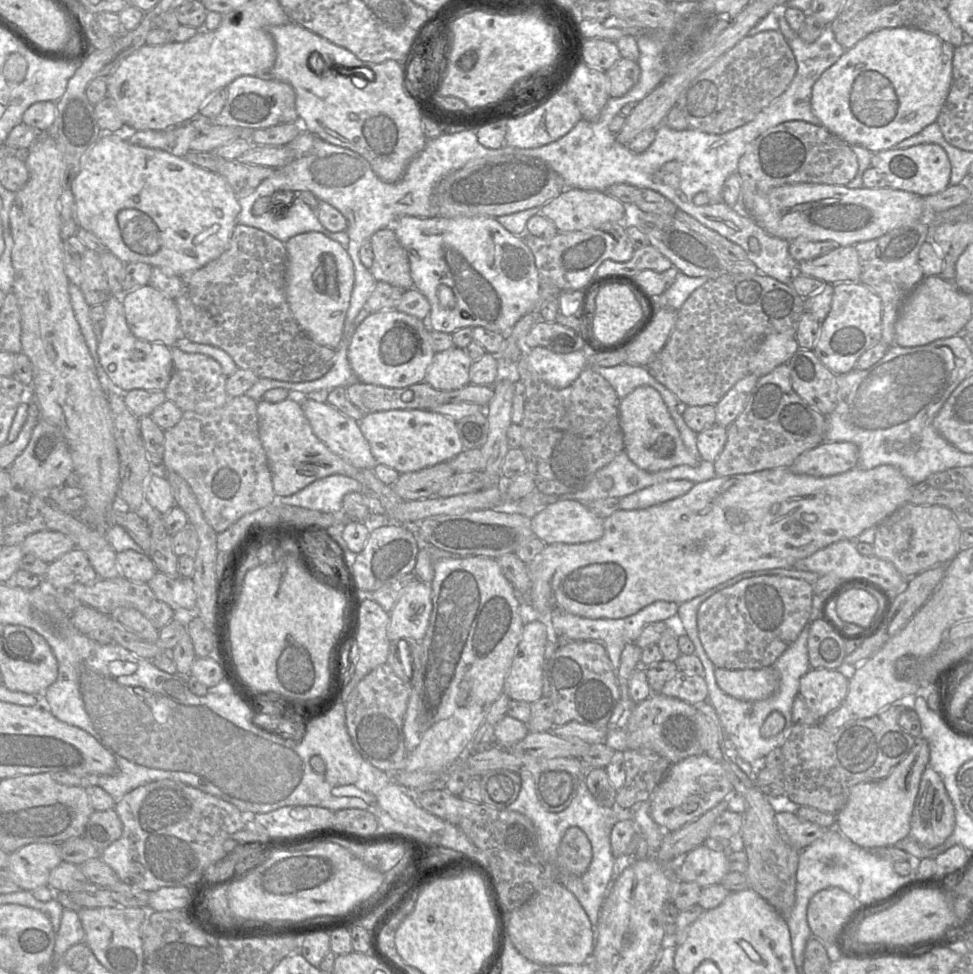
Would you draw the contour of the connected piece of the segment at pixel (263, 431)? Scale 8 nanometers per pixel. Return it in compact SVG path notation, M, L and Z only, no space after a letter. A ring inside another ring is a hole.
M290 396L277 403L269 403L265 400L258 401L259 435L267 457L275 494L290 496L315 480L339 474L357 480L366 492L380 501L386 514L392 518L392 512L404 500L394 492L392 485L382 483L374 475L373 470L356 468L333 453L314 434L304 414L301 400L302 398L298 396Z

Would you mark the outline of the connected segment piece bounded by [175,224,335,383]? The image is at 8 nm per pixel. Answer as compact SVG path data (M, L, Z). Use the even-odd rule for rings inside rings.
M237 224L229 247L220 257L181 276L182 287L175 298L181 338L221 348L231 356L238 368L250 369L259 378L299 383L322 377L334 363L335 349L314 342L294 319L285 294L286 268L285 243L261 229Z

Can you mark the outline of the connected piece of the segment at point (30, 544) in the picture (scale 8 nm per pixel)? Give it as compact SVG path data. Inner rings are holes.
M39 531L28 535L21 547L25 554L33 555L49 564L76 546L69 536L61 532Z

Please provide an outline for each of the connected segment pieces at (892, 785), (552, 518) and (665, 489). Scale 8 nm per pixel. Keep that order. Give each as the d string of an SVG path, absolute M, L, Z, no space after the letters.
M916 738L908 755L884 779L854 785L846 804L836 815L837 829L864 849L894 846L910 833L910 821L924 770L929 766L930 750L925 739Z
M559 500L531 518L531 529L546 545L598 540L604 533L602 518L575 500Z
M669 480L646 487L619 499L622 510L645 509L682 496L694 485L692 481Z

